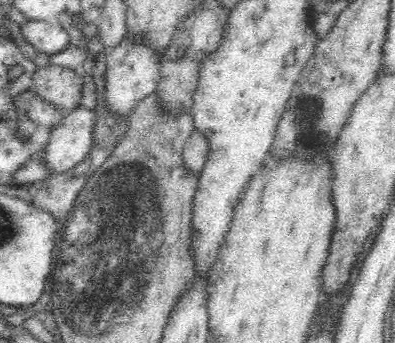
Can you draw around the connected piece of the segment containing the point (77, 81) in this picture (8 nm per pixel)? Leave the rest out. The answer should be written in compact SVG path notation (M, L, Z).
M50 62L34 72L31 90L55 107L73 111L81 108L83 86L83 72Z

